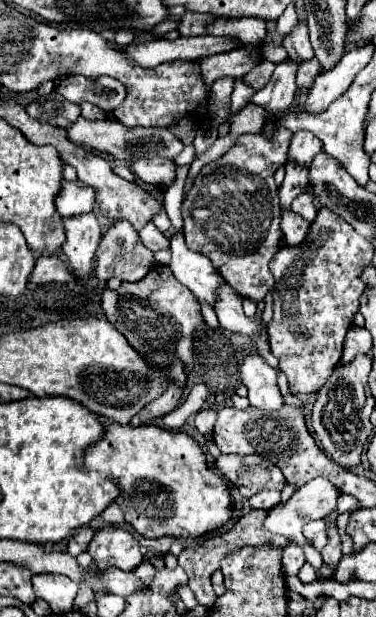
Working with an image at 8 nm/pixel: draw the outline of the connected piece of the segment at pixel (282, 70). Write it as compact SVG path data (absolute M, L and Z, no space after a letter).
M291 58L277 62L273 76L265 84L265 88L255 92L251 102L265 108L271 114L287 112L287 108L293 102L293 96L297 92L297 86L295 86L297 68L299 68L299 62L291 60Z

